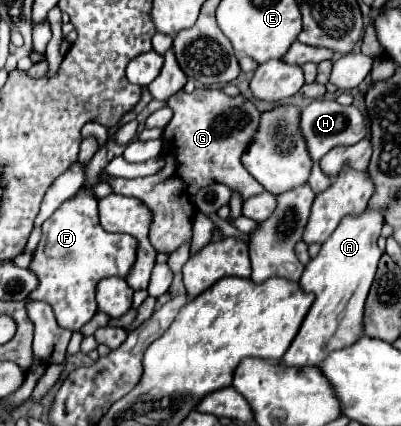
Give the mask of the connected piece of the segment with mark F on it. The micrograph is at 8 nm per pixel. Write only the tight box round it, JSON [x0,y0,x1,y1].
[29,188,135,330]

